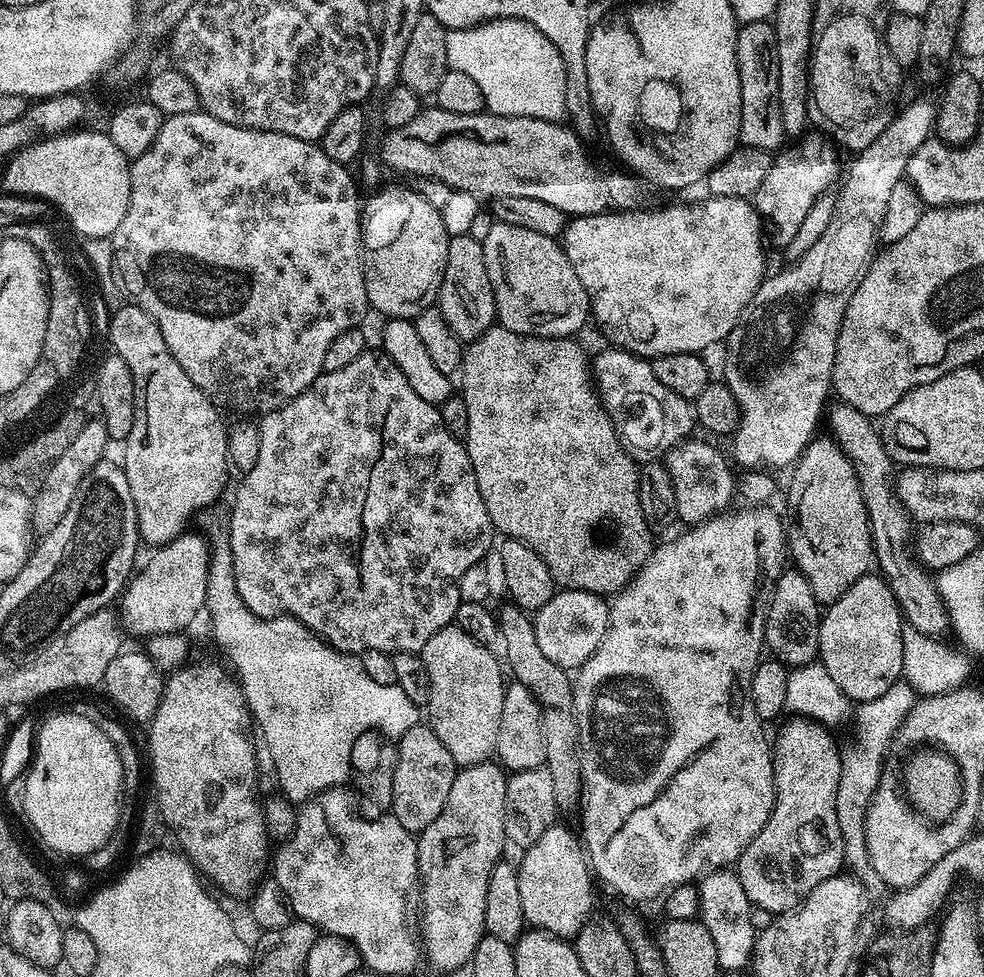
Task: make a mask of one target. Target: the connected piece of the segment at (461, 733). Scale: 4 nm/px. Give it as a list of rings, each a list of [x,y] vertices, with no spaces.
[[[453,622],[438,630],[438,634],[426,642],[422,655],[426,674],[430,674],[426,720],[434,734],[438,734],[442,746],[450,750],[450,758],[454,758],[457,766],[491,761],[498,742],[498,722],[502,722],[506,683],[497,653],[482,646],[482,642],[474,642],[466,630]]]

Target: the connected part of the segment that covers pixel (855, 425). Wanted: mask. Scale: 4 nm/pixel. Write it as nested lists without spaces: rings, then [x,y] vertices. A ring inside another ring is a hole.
[[[846,403],[838,406],[830,414],[830,430],[837,444],[855,465],[863,504],[871,524],[873,555],[877,569],[887,580],[895,600],[899,602],[905,623],[923,635],[943,637],[942,634],[948,632],[951,625],[937,581],[922,564],[915,562],[911,553],[907,554],[914,536],[914,524],[895,490],[895,480],[898,476],[895,460],[885,448],[883,435],[877,427],[875,430],[872,426],[871,417],[854,410]]]

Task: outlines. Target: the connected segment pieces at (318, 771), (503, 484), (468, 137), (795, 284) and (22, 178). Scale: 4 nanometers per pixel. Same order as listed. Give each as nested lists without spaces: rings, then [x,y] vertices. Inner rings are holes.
[[[221,546],[217,552],[215,549],[211,553],[206,594],[206,616],[212,619],[212,632],[232,659],[231,667],[239,691],[244,693],[244,703],[251,719],[255,727],[256,724],[260,727],[264,744],[272,755],[272,768],[280,783],[279,791],[293,804],[303,805],[329,788],[341,787],[345,783],[344,779],[349,779],[352,771],[350,750],[354,738],[373,730],[379,730],[388,738],[399,738],[406,734],[406,730],[410,730],[410,726],[421,723],[421,709],[410,702],[410,698],[406,698],[406,693],[396,683],[374,682],[374,678],[366,674],[359,655],[338,652],[328,647],[319,636],[314,635],[293,616],[263,620],[244,607],[232,573],[232,549],[227,546]]]
[[[493,326],[485,330],[476,340],[464,348],[464,363],[458,373],[458,388],[466,404],[469,415],[469,428],[466,437],[468,457],[474,466],[474,478],[478,482],[478,490],[482,494],[482,502],[486,502],[486,510],[492,519],[492,527],[497,533],[509,540],[521,540],[550,570],[561,589],[586,590],[605,598],[622,591],[626,585],[642,570],[644,563],[652,557],[653,525],[649,524],[646,514],[642,514],[642,498],[640,497],[640,468],[637,461],[622,446],[619,434],[616,433],[610,414],[604,409],[604,401],[598,391],[594,379],[593,365],[590,356],[584,353],[579,339],[567,336],[523,336],[514,334],[514,330],[506,330]]]
[[[429,106],[418,113],[414,122],[393,128],[387,134],[382,155],[387,167],[389,164],[396,172],[408,172],[409,177],[438,178],[457,192],[472,192],[481,198],[498,195],[538,198],[539,201],[550,202],[569,217],[635,212],[643,205],[640,203],[644,200],[645,181],[631,171],[595,164],[591,154],[584,149],[585,141],[564,122],[529,116],[494,116],[487,110],[474,114],[450,114],[450,110]]]
[[[916,100],[913,104],[908,104],[899,109],[896,115],[892,117],[890,126],[886,126],[886,130],[882,130],[882,134],[878,134],[878,138],[874,138],[874,142],[870,142],[870,146],[866,146],[855,157],[856,160],[848,168],[848,177],[844,180],[844,189],[838,192],[836,201],[836,215],[830,227],[826,230],[826,234],[822,234],[822,238],[818,238],[818,242],[814,242],[814,246],[810,246],[810,250],[806,250],[806,254],[802,254],[796,260],[791,261],[781,272],[769,275],[758,286],[758,290],[754,294],[754,298],[750,298],[750,302],[746,306],[746,310],[742,310],[740,322],[736,329],[728,335],[728,339],[722,348],[723,357],[723,383],[728,385],[730,394],[734,394],[734,398],[738,404],[740,411],[740,423],[735,432],[731,433],[732,440],[731,455],[736,455],[735,463],[741,464],[744,470],[777,470],[776,468],[787,469],[789,466],[795,465],[804,447],[811,442],[817,435],[816,423],[820,420],[820,411],[824,408],[824,403],[828,400],[828,392],[833,391],[832,387],[832,371],[834,370],[834,358],[836,357],[836,347],[838,346],[838,334],[842,330],[842,318],[846,314],[846,306],[850,302],[850,298],[854,294],[854,290],[860,285],[860,280],[867,272],[870,263],[870,257],[873,255],[872,247],[877,247],[878,237],[880,235],[880,223],[882,218],[886,218],[886,205],[890,199],[890,193],[894,190],[894,186],[898,186],[905,179],[908,170],[908,159],[914,154],[914,150],[918,150],[918,146],[922,146],[933,135],[936,127],[936,111],[937,105],[928,100]]]
[[[84,131],[64,132],[21,149],[3,165],[4,188],[20,196],[41,196],[40,200],[44,202],[50,198],[70,198],[82,200],[82,204],[92,204],[92,216],[98,216],[98,224],[100,220],[106,220],[102,224],[102,238],[106,238],[106,230],[118,230],[122,218],[126,218],[126,206],[130,206],[130,161],[114,142],[110,142],[107,131]]]

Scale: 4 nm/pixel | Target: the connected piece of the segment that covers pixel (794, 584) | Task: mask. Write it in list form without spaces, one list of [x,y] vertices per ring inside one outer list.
[[[795,566],[785,567],[776,579],[772,596],[768,600],[768,613],[764,623],[764,643],[775,659],[789,666],[810,664],[820,651],[820,617],[822,604],[814,598],[810,582]]]

